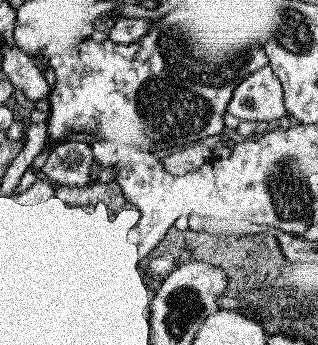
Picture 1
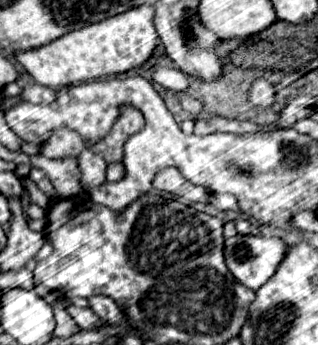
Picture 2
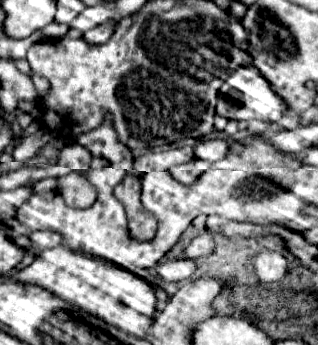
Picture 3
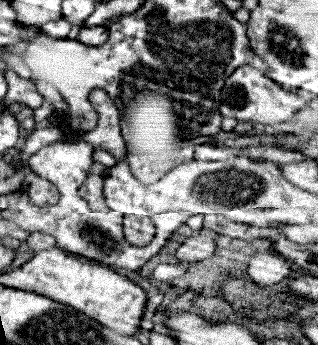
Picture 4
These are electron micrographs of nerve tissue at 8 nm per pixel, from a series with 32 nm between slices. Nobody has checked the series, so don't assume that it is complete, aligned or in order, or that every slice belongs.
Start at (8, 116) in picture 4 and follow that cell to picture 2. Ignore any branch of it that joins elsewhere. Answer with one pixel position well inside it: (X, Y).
(10, 183)

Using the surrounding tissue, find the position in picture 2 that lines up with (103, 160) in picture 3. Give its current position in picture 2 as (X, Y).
(119, 180)

